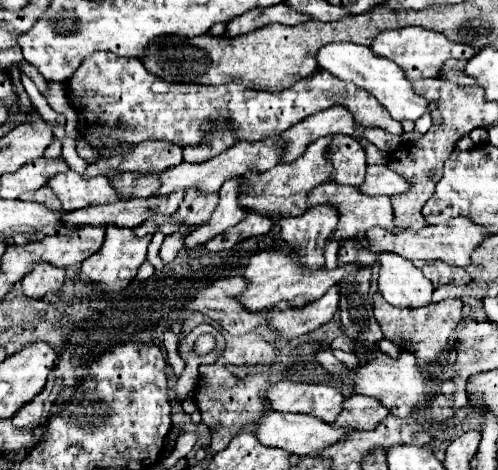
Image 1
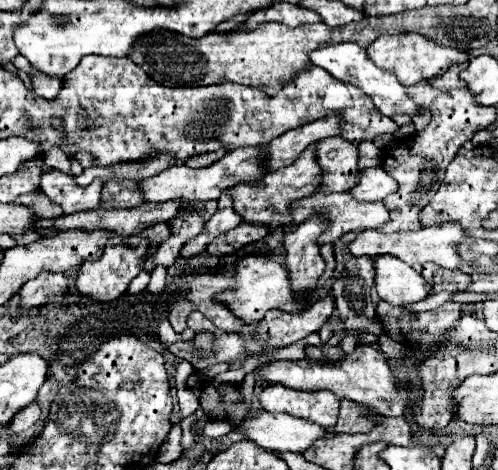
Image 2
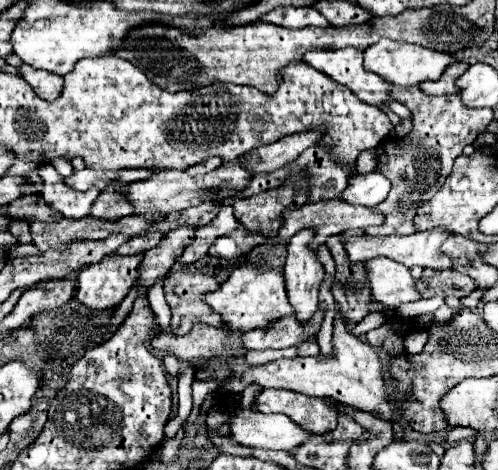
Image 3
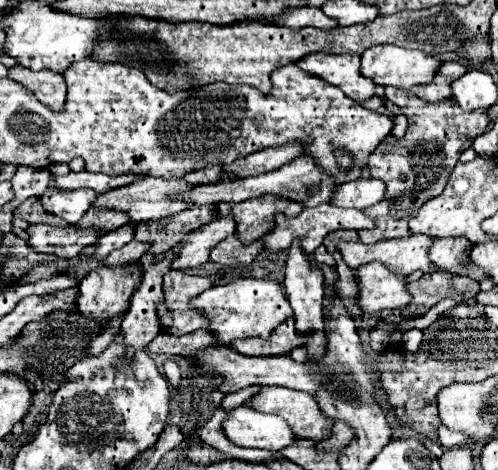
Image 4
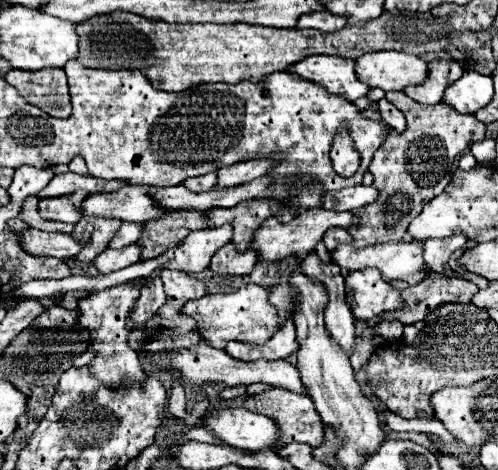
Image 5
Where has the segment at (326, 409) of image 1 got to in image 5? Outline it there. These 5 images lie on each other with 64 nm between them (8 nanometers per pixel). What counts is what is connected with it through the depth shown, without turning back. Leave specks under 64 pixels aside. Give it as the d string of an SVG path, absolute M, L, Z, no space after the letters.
M270 388L258 396L248 396L244 400L244 408L256 414L264 414L268 418L272 418L278 428L280 428L280 440L276 444L276 448L282 448L286 444L300 442L300 444L308 444L312 448L318 448L324 440L324 424L312 404L312 400L306 394L296 394L296 392L288 392L284 388Z

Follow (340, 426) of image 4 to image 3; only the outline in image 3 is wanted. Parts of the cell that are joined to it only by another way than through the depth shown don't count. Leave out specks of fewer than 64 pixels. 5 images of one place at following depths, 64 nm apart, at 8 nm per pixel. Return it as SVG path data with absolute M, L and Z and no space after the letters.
M338 414L338 426L336 426L336 430L324 434L324 442L334 442L334 440L340 440L340 442L342 442L342 440L358 440L360 434L364 434L364 430L360 430L360 426L358 426L352 418L348 418L348 416L344 416L344 414Z

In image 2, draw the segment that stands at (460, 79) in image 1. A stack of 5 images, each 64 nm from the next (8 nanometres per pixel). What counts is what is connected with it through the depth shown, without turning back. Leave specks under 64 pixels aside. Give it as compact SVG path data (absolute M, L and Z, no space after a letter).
M454 64L452 68L448 68L440 78L432 78L428 80L428 84L432 84L434 88L442 88L442 90L452 90L452 88L462 88L464 82L460 80L460 72L464 70L466 64Z

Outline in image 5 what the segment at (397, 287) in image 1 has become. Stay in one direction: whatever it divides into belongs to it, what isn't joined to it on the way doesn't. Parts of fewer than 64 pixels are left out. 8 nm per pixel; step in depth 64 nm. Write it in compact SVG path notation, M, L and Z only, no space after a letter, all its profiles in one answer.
M376 268L364 272L348 272L346 296L356 320L370 320L382 312L400 308L400 292L386 282Z

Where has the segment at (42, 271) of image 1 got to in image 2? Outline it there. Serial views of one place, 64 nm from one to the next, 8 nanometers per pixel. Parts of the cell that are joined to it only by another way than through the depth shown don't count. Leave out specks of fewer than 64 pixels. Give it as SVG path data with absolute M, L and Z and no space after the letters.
M42 272L36 280L30 280L30 284L24 284L20 290L20 310L62 304L66 292L68 278L64 274Z

